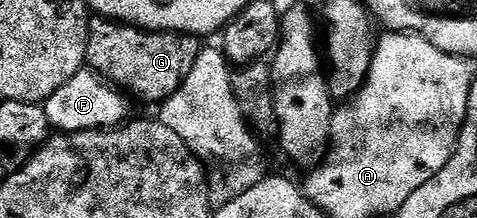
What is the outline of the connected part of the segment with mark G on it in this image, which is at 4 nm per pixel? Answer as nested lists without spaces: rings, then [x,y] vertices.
[[[92,16],[88,20],[86,62],[105,82],[125,91],[133,90],[144,102],[163,104],[190,76],[190,68],[194,68],[194,60],[198,60],[202,49],[200,42],[191,34],[142,30],[126,22]]]

